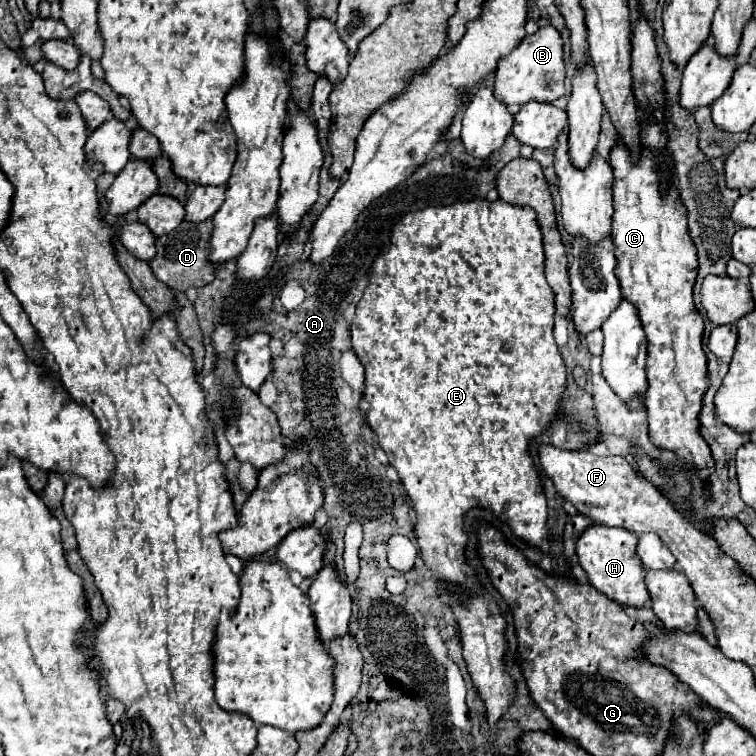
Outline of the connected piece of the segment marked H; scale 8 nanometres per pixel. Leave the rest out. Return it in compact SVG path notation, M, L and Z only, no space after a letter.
M592 524L576 542L576 554L580 566L584 568L590 584L606 594L610 600L622 606L642 606L650 594L644 586L644 566L636 554L638 536L626 528L610 528L602 524Z

